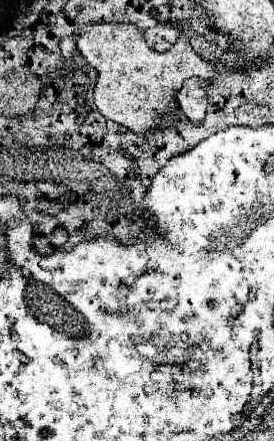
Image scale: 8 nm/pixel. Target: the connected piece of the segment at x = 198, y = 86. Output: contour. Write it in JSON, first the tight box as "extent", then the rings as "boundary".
{"extent":[179,78,207,122],"boundary":[[[189,78],[183,82],[183,88],[179,92],[179,106],[181,112],[193,120],[193,122],[201,122],[205,118],[205,110],[207,110],[207,80],[203,78]]]}

